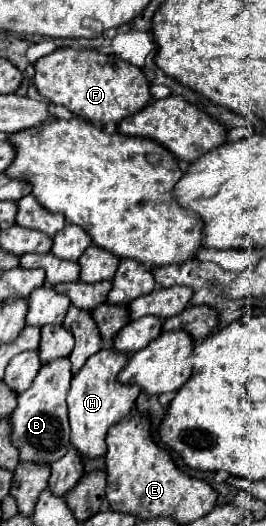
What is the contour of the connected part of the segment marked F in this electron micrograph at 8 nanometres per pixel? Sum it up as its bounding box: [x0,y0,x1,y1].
[33,48,151,126]

